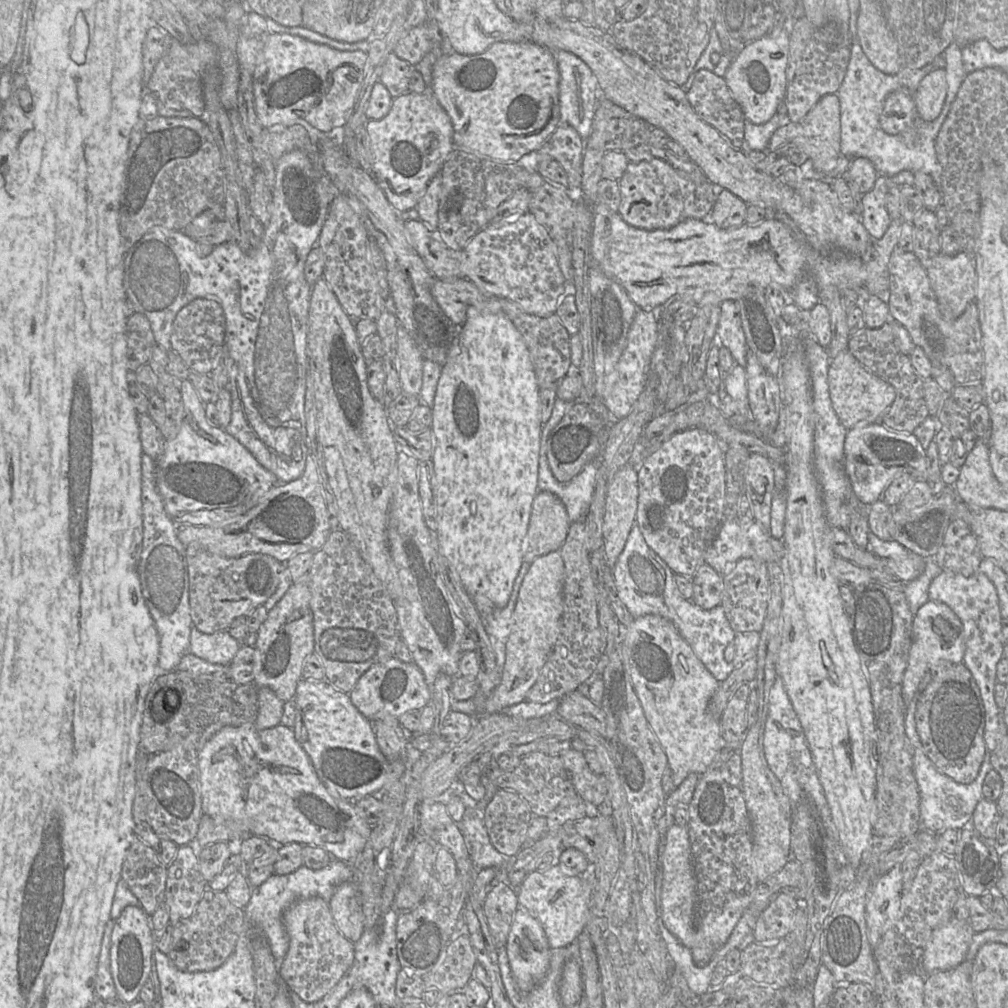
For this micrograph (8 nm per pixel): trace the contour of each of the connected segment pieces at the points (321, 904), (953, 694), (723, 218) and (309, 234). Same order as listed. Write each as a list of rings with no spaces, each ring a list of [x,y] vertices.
[[[320,897],[294,902],[282,916],[289,937],[289,949],[282,962],[276,962],[282,984],[303,1001],[322,999],[343,977],[354,960],[354,946],[338,930],[328,903]]]
[[[962,662],[955,664],[955,666],[951,670],[949,670],[949,673],[943,678],[932,678],[932,680],[926,686],[926,688],[922,692],[918,693],[918,699],[916,702],[915,723],[916,723],[917,733],[924,752],[939,771],[941,771],[943,774],[947,775],[948,777],[952,778],[956,782],[962,784],[970,784],[977,778],[979,770],[981,768],[981,765],[985,757],[985,753],[987,751],[986,743],[984,740],[985,708],[980,694],[980,689],[972,673],[965,666],[965,664],[963,664]]]
[[[721,189],[709,219],[718,228],[736,228],[745,223],[747,204],[727,189]]]
[[[292,150],[285,153],[275,161],[275,184],[272,189],[272,202],[270,218],[264,225],[263,238],[260,245],[249,251],[243,252],[236,243],[225,242],[214,245],[213,251],[206,257],[200,257],[196,251],[196,244],[193,238],[182,230],[172,230],[162,226],[150,228],[139,241],[130,247],[124,256],[123,285],[127,303],[135,312],[143,314],[149,321],[156,344],[165,351],[172,350],[171,335],[174,320],[178,312],[191,301],[198,298],[214,300],[220,304],[225,315],[225,350],[230,357],[230,373],[228,390],[231,395],[232,417],[226,431],[242,444],[266,469],[271,471],[279,480],[279,483],[288,483],[299,479],[306,467],[306,461],[310,452],[310,441],[307,433],[306,421],[306,389],[309,373],[308,359],[308,319],[312,285],[310,285],[304,274],[304,267],[309,252],[317,247],[319,236],[328,214],[328,208],[334,197],[338,194],[334,185],[324,171],[319,171],[309,156],[301,150]]]

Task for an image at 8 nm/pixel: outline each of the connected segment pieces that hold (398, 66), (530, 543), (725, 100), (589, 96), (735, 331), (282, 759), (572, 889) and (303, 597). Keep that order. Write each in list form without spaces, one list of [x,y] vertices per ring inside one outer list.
[[[391,52],[381,71],[379,81],[386,87],[392,98],[408,92],[409,80],[414,67]]]
[[[538,491],[523,542],[523,562],[531,564],[540,556],[559,551],[567,538],[570,524],[563,502],[551,492]]]
[[[701,69],[696,73],[693,83],[685,95],[701,120],[716,129],[735,149],[748,150],[744,143],[744,114],[723,77],[717,76],[709,70]]]
[[[551,50],[560,74],[560,121],[566,121],[586,138],[594,121],[597,80],[588,65],[564,50]]]
[[[724,300],[719,307],[720,316],[716,329],[717,341],[730,351],[735,364],[745,368],[748,347],[746,345],[737,302]]]
[[[254,724],[226,726],[205,742],[197,758],[203,814],[215,820],[242,823],[247,828],[247,835],[261,836],[276,845],[298,842],[321,847],[331,857],[348,865],[352,865],[364,849],[372,826],[358,814],[355,800],[334,797],[329,792],[292,728],[281,724],[263,730],[257,729]]]
[[[559,864],[544,871],[533,871],[516,889],[520,908],[524,908],[542,926],[550,949],[567,947],[585,930],[590,918],[588,884],[581,876],[565,875]]]
[[[308,577],[293,583],[280,601],[268,612],[257,634],[253,682],[271,688],[283,702],[293,699],[302,678],[304,660],[314,653],[313,613]]]

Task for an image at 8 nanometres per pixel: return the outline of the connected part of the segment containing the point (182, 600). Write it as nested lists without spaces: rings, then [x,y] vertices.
[[[144,452],[141,469],[143,544],[138,563],[138,577],[145,604],[159,635],[159,671],[175,670],[186,653],[213,664],[229,666],[240,648],[240,642],[227,630],[206,634],[193,625],[189,600],[187,547],[178,538],[177,525],[165,511],[156,485],[155,461]]]

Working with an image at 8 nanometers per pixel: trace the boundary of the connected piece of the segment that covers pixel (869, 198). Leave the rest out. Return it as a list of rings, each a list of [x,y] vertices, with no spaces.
[[[901,171],[894,176],[878,175],[873,189],[862,197],[863,212],[860,221],[872,240],[881,239],[891,218],[886,209],[886,195],[891,187],[913,186],[914,173]]]

